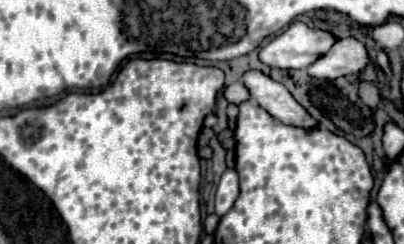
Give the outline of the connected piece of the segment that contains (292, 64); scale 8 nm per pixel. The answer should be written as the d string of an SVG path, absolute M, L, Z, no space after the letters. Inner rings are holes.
M294 21L260 49L260 61L276 69L308 69L338 41L332 31Z

